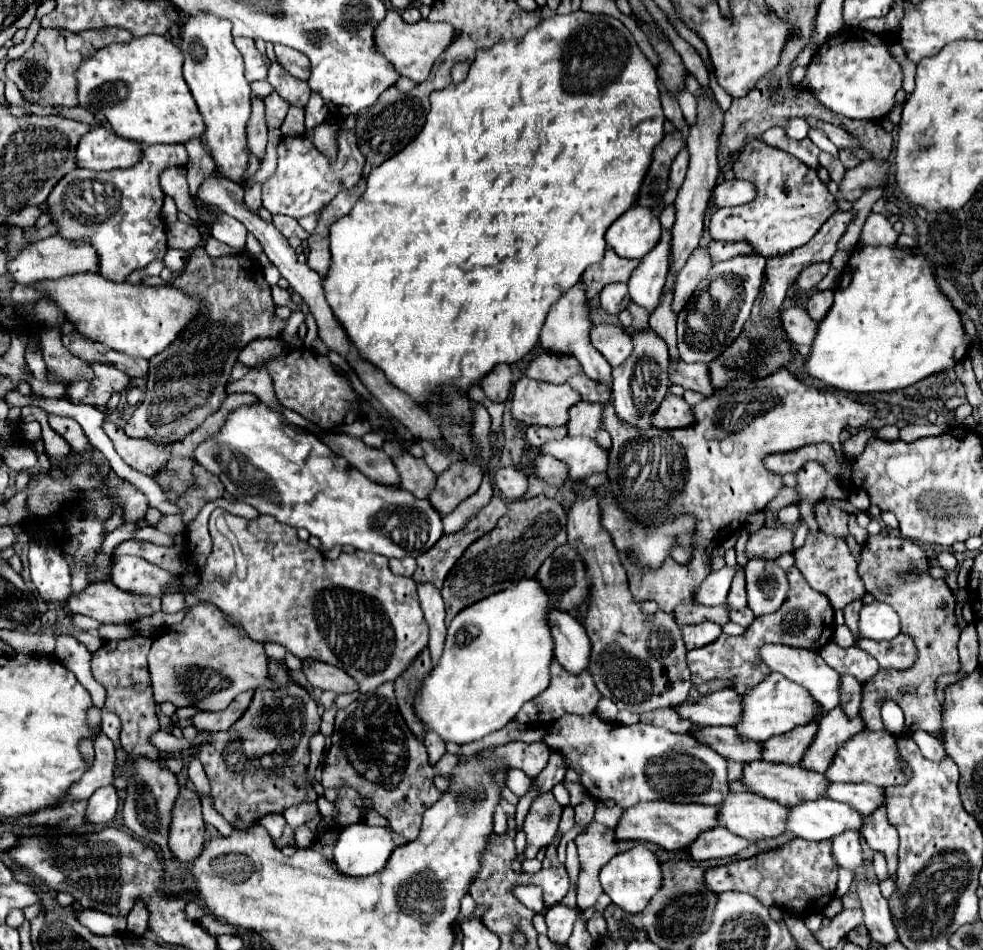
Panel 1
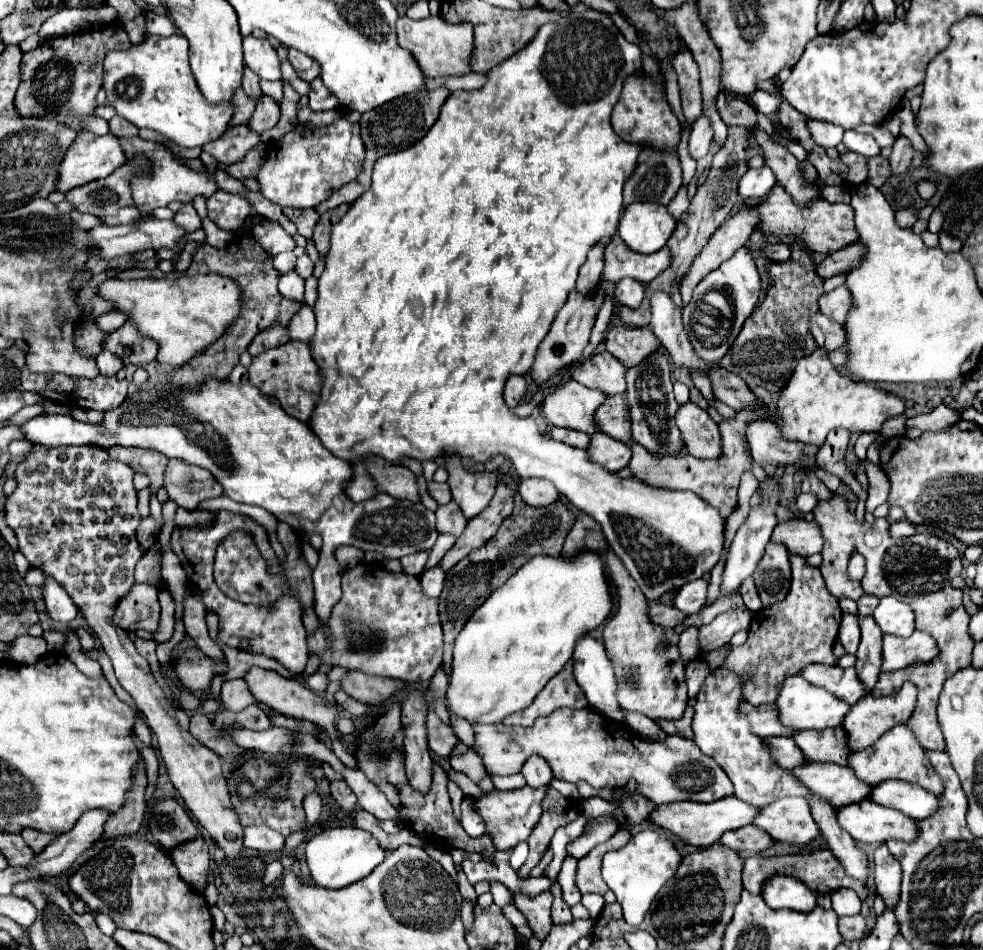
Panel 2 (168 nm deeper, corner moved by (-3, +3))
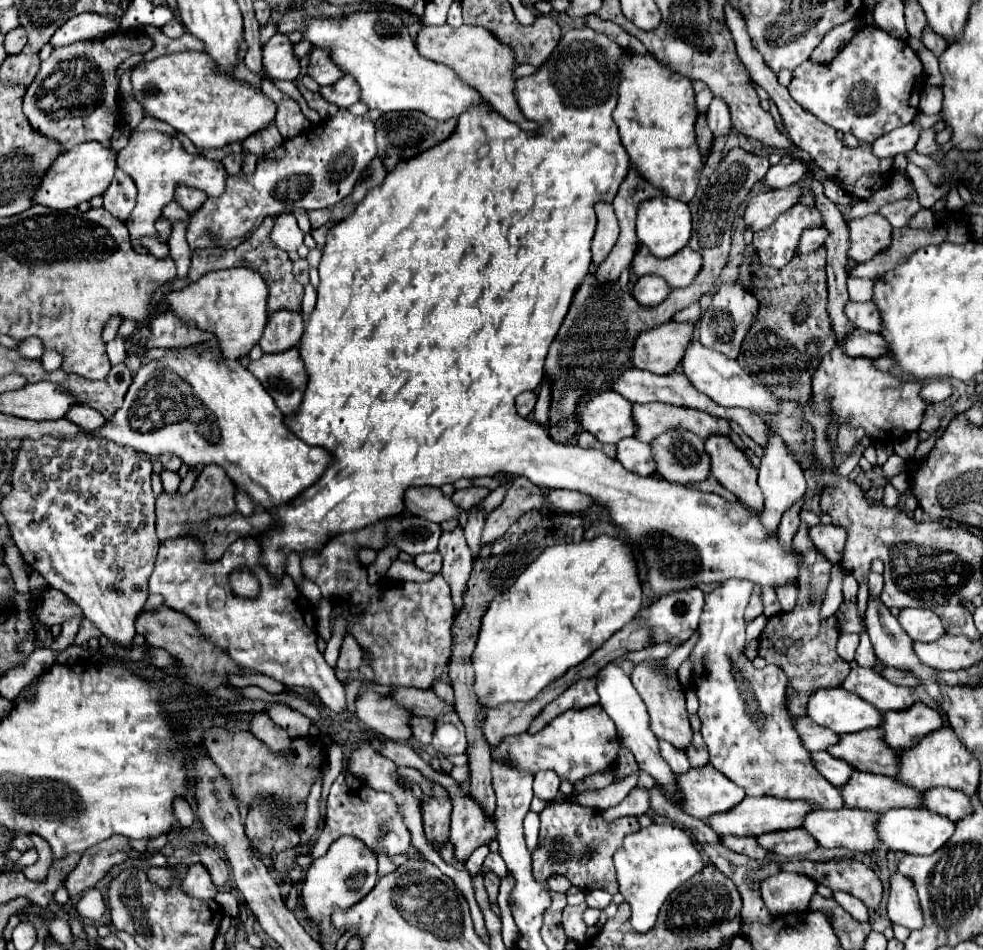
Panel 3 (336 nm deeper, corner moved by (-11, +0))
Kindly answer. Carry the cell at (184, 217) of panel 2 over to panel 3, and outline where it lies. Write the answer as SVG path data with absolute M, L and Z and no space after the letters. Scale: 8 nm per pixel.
M177 187L175 191L175 201L189 213L193 215L205 201L207 201L207 195L199 189L191 189L191 187Z

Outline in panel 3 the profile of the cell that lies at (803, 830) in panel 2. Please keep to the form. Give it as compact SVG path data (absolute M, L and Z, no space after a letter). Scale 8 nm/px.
M843 807L839 811L815 809L815 811L811 811L811 813L805 815L803 829L813 835L813 839L817 841L817 845L821 845L825 849L843 847L843 849L851 849L855 853L871 853L871 851L875 851L875 849L881 847L881 843L877 839L877 833L875 833L875 821L877 821L877 817L879 817L877 813L849 809L849 807Z

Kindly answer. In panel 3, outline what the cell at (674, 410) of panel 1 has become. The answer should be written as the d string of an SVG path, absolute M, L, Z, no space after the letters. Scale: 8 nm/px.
M725 435L705 439L705 451L711 457L711 475L745 505L761 511L763 495L757 485L757 469L745 459L743 451Z

